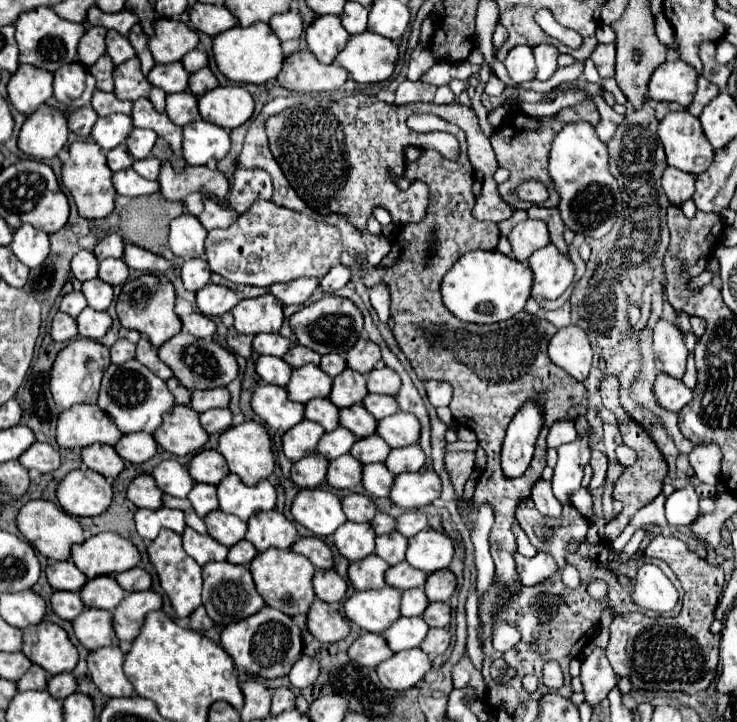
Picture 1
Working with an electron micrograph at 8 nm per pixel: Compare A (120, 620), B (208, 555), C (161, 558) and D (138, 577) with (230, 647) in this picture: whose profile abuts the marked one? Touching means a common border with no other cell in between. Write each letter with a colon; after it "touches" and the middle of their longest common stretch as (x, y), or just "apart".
A: apart
B: apart
C: apart
D: apart

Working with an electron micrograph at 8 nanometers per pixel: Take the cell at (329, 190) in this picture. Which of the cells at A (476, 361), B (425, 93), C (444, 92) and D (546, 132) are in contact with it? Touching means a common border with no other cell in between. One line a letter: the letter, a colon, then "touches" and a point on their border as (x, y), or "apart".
A: touches (446, 121)
B: touches (412, 102)
C: touches (445, 103)
D: touches (505, 198)

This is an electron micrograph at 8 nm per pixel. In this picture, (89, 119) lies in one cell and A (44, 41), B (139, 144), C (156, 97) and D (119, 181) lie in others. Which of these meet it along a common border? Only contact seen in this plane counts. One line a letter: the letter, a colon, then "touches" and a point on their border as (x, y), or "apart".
A: apart
B: apart
C: apart
D: apart

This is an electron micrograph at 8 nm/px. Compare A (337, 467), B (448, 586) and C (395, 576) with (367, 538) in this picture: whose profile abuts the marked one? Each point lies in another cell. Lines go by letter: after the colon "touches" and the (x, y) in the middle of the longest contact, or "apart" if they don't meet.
A: apart
B: apart
C: apart

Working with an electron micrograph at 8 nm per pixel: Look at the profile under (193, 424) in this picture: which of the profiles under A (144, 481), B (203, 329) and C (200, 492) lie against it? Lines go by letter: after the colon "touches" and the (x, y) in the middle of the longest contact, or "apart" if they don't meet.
A: apart
B: apart
C: apart

